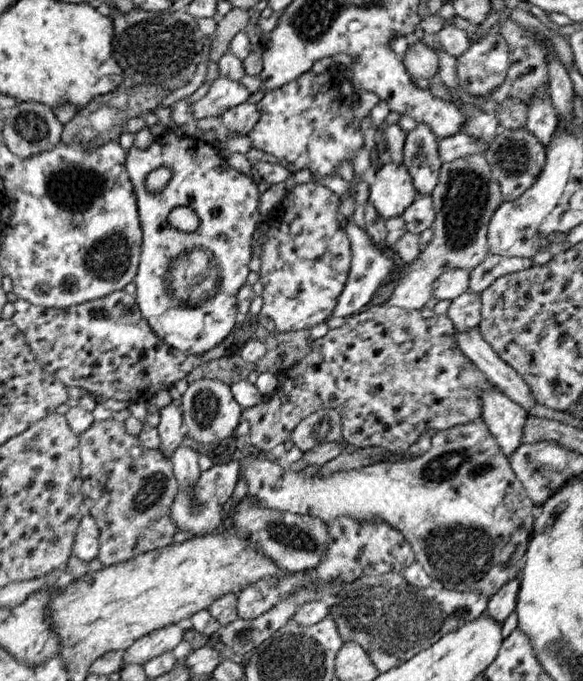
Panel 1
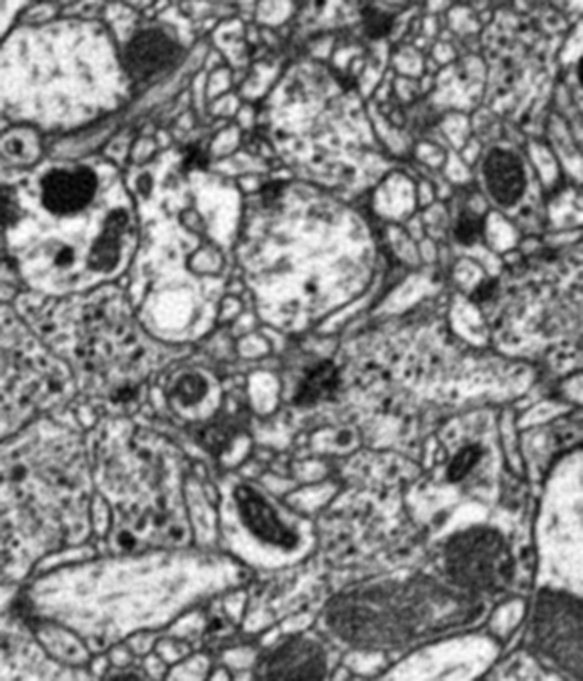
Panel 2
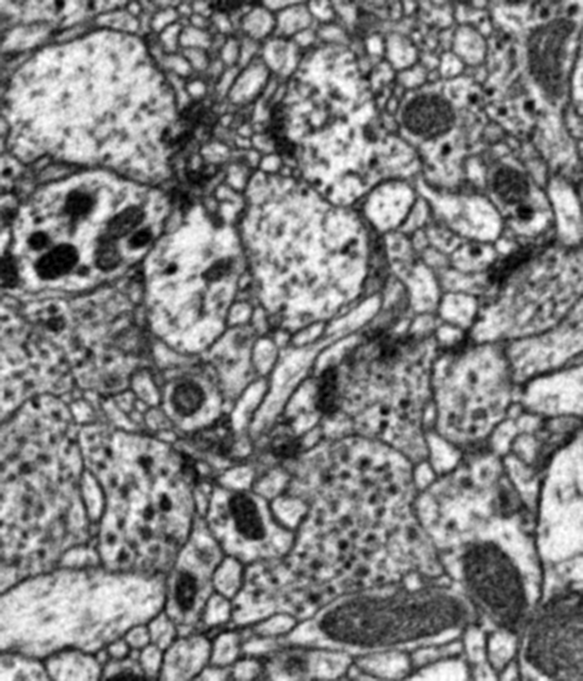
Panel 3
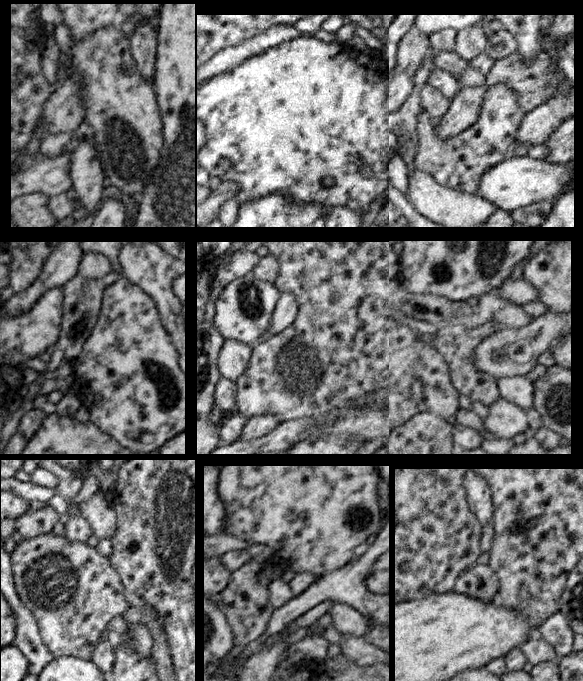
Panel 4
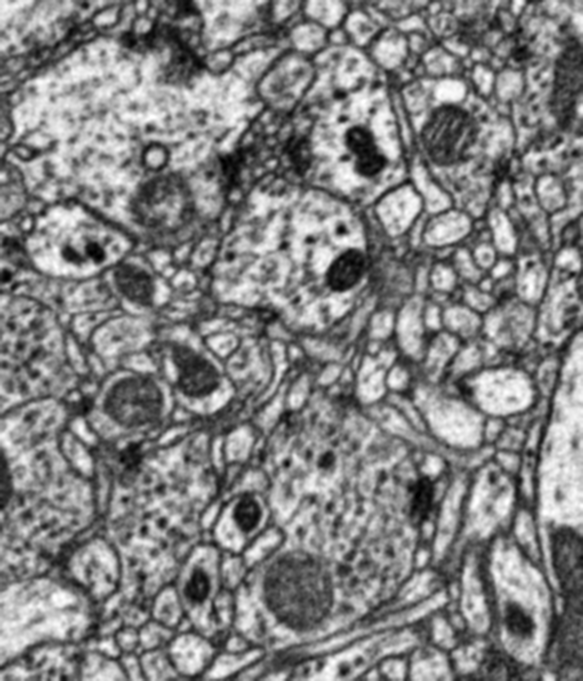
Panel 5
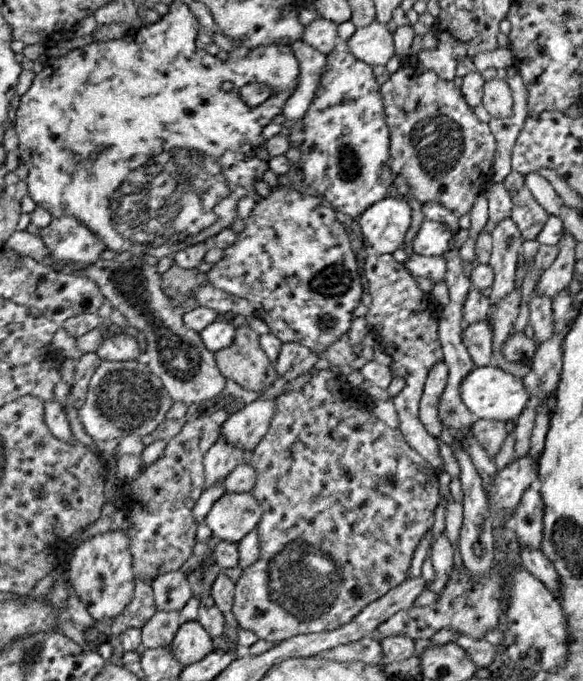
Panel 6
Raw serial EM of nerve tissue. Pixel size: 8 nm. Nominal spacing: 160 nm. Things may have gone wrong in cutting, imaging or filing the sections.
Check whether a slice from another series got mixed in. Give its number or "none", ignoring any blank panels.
none

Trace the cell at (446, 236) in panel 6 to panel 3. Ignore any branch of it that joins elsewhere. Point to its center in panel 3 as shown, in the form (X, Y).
(475, 217)

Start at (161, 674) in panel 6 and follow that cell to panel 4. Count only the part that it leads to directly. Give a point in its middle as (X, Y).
(545, 676)

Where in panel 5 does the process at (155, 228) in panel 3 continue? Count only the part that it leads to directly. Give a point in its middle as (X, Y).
(71, 242)

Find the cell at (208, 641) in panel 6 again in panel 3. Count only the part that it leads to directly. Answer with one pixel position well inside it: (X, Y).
(187, 656)

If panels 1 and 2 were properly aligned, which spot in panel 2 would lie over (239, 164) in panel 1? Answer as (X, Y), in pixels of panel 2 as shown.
(226, 165)

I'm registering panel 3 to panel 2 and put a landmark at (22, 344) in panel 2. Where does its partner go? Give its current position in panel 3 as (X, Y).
(8, 341)

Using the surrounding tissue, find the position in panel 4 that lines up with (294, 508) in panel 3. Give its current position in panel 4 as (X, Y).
(299, 291)

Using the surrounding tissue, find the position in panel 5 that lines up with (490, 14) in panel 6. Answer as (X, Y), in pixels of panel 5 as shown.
(507, 11)

